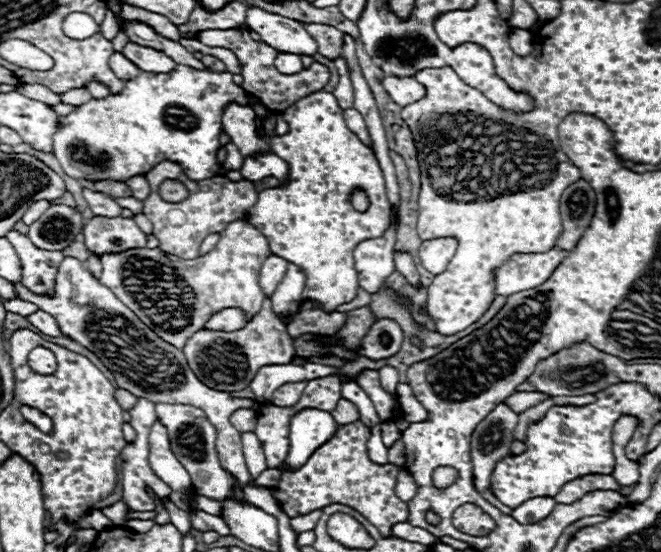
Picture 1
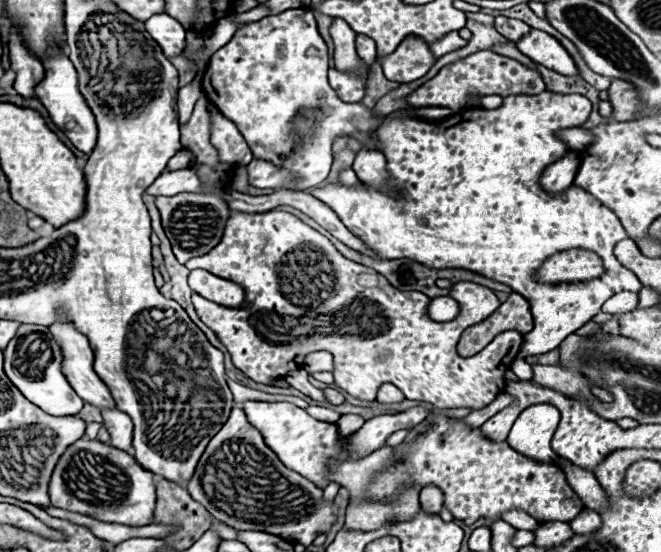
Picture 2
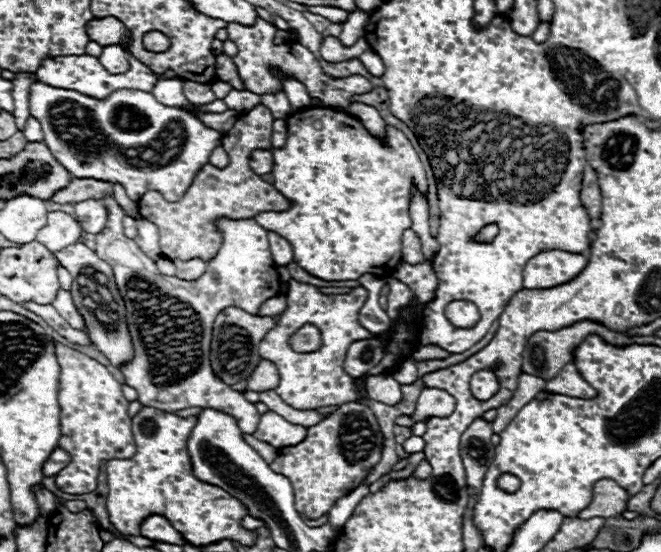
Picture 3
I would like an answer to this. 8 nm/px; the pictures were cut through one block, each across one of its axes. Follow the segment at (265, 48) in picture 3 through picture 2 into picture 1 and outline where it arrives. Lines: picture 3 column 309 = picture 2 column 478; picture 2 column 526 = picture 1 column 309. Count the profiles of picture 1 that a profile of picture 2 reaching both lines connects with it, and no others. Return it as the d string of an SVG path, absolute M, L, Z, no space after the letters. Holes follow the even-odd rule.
M236 28L236 30L202 30L198 36L196 36L198 42L206 44L206 46L222 46L222 48L228 48L232 50L238 58L240 58L240 64L242 64L242 76L244 76L244 90L248 90L250 96L258 98L268 110L286 110L288 106L292 106L296 100L312 94L312 92L318 92L324 88L324 84L328 82L330 78L330 72L326 66L314 62L310 68L298 72L298 74L282 74L276 70L274 66L274 60L278 51L274 48L264 44L264 42L256 42L250 38L250 32L246 28Z

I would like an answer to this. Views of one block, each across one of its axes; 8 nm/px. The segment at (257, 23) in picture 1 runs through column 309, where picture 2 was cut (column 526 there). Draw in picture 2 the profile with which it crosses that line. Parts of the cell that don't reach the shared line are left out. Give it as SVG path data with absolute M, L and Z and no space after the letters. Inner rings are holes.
M532 28L528 34L524 34L516 46L520 48L522 54L530 56L534 62L550 68L550 70L556 70L564 76L574 76L578 70L574 68L574 60L572 56L566 52L566 48L556 40L552 38L550 34L542 32L542 30L536 30Z

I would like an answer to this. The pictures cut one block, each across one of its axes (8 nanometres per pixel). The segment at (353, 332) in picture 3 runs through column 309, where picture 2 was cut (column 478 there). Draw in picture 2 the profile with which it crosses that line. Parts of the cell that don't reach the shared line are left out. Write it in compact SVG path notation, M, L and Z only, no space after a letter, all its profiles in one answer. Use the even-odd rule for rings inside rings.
M282 210L230 214L220 244L202 258L190 258L186 266L190 270L204 268L220 278L240 284L246 290L246 300L236 310L218 306L198 294L192 294L192 304L200 320L214 330L218 340L228 348L234 366L260 384L272 384L272 380L288 376L288 372L302 366L302 356L326 350L334 356L336 386L360 400L376 400L378 388L392 382L408 400L430 402L436 408L476 410L488 406L500 392L504 392L504 372L510 368L510 362L516 358L522 344L520 332L506 330L480 350L480 354L460 358L456 344L464 328L486 320L500 306L490 288L474 282L458 282L450 292L450 296L460 304L458 318L452 322L434 322L428 316L430 298L426 294L394 288L382 274L344 258L326 236L304 224L294 214Z

